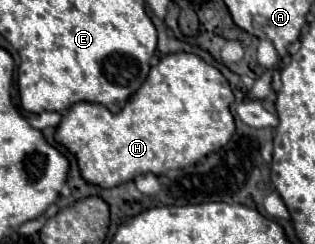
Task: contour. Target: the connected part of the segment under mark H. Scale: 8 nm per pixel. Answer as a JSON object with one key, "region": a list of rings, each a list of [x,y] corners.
{"region":[[[173,53],[163,57],[145,79],[143,87],[131,95],[123,111],[111,113],[105,107],[93,103],[75,103],[63,113],[63,119],[55,131],[55,141],[71,151],[77,159],[81,177],[97,187],[117,187],[133,181],[137,175],[165,175],[171,169],[181,169],[203,159],[207,153],[221,149],[235,133],[235,121],[229,111],[233,93],[227,79],[201,57],[191,53]]]}

